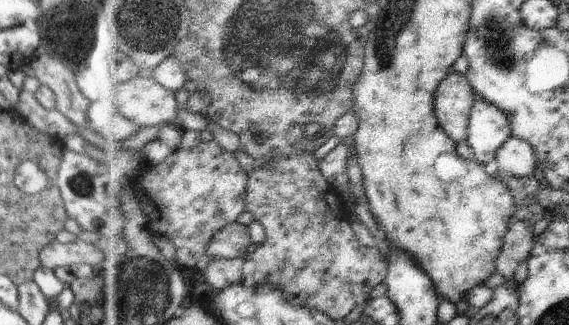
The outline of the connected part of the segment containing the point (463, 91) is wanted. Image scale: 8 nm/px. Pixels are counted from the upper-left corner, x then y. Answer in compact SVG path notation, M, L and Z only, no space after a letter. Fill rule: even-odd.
M453 71L438 88L437 115L444 130L458 144L469 140L471 116L478 98L467 73Z

